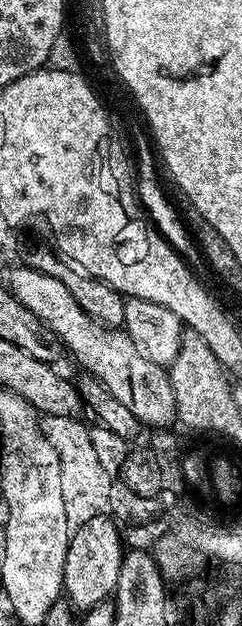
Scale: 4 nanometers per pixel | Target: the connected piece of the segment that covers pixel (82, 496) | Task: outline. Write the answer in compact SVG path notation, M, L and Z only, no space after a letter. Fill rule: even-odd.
M48 413L43 414L39 420L40 430L43 435L46 436L46 441L59 453L59 462L62 465L62 500L65 501L66 519L69 528L78 528L98 515L103 516L104 514L107 514L111 507L111 493L114 477L111 470L102 466L100 457L96 454L94 445L92 445L89 426L85 426L82 423L83 420L77 418L50 415Z

